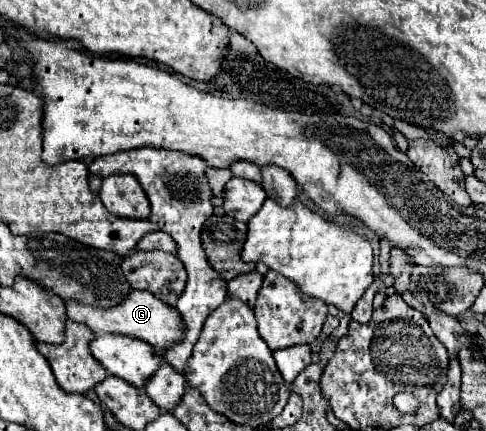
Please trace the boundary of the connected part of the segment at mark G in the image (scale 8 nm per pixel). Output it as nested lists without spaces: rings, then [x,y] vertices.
[[[132,291],[120,303],[120,307],[112,307],[112,309],[96,309],[90,305],[80,305],[80,303],[70,301],[70,303],[66,303],[66,311],[68,311],[68,319],[88,325],[94,333],[128,335],[128,337],[146,341],[160,351],[166,351],[184,339],[184,321],[180,317],[178,309],[162,303],[158,297],[154,297],[148,291]]]

